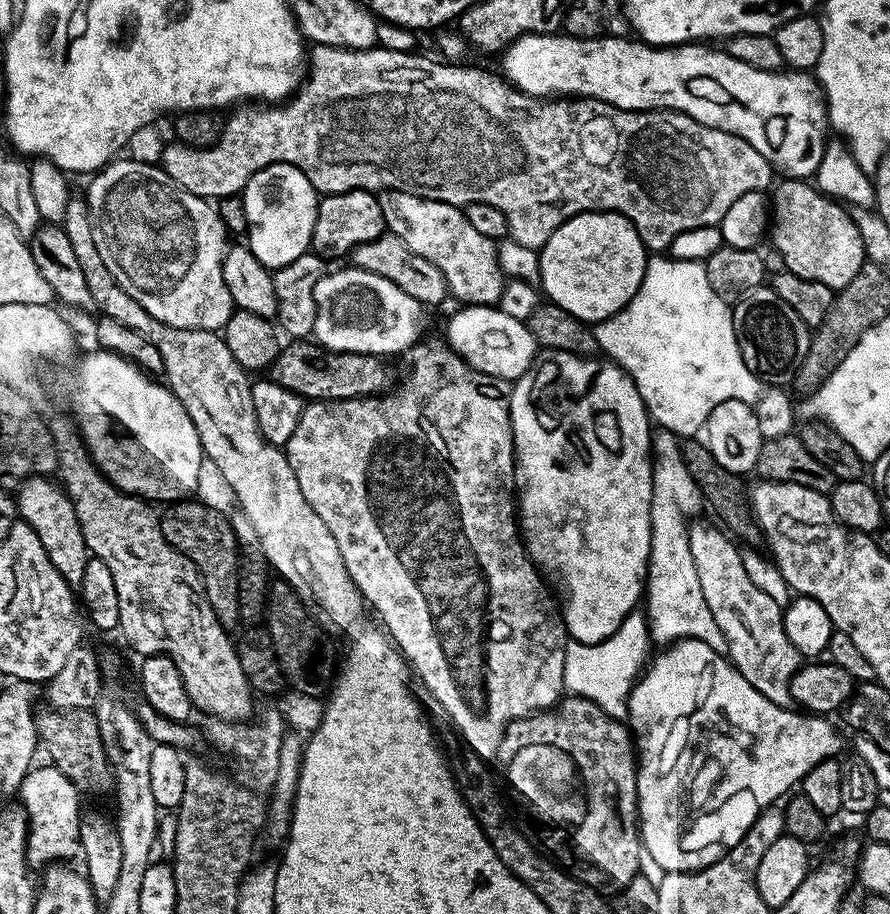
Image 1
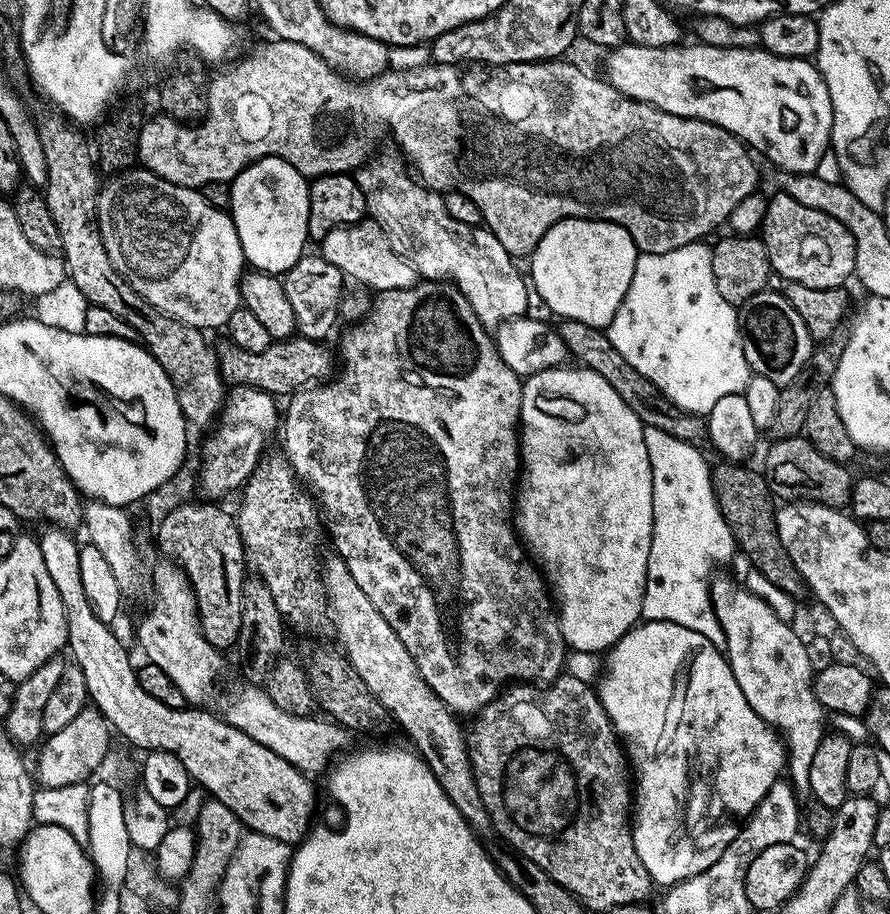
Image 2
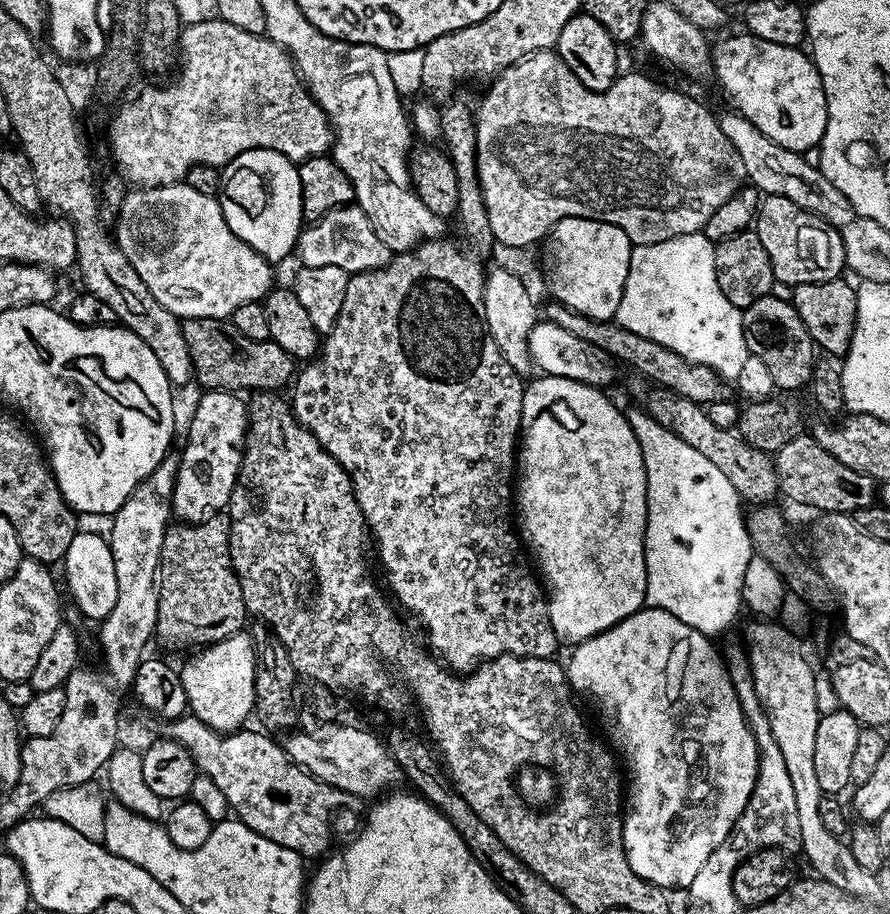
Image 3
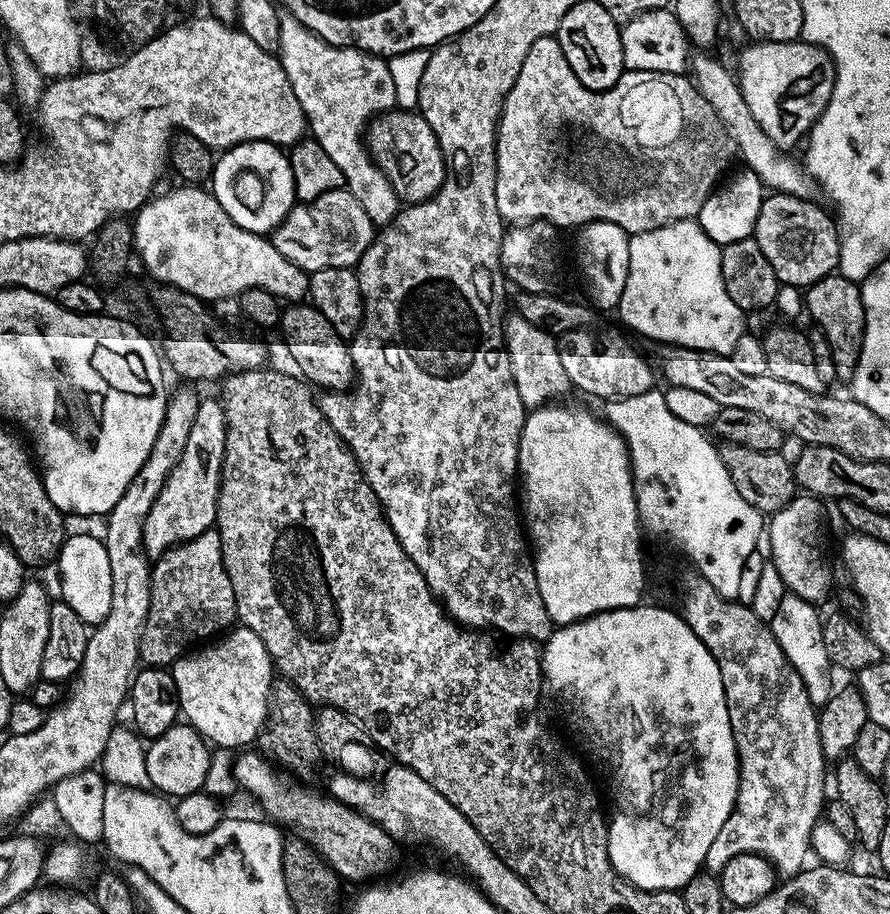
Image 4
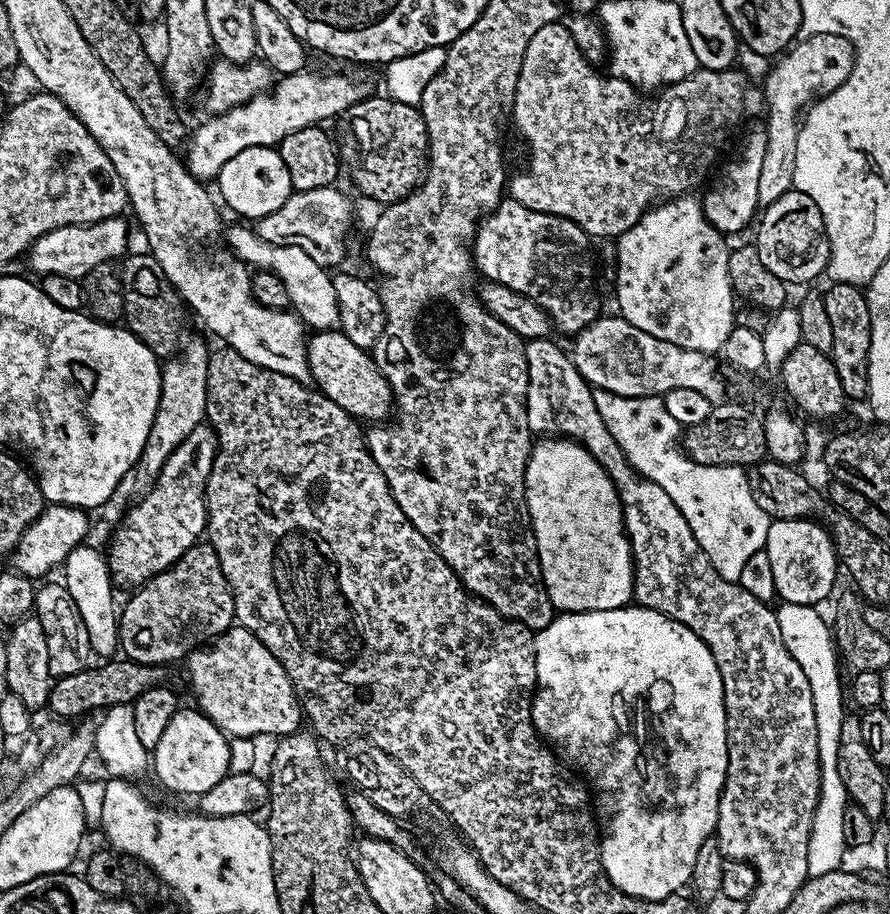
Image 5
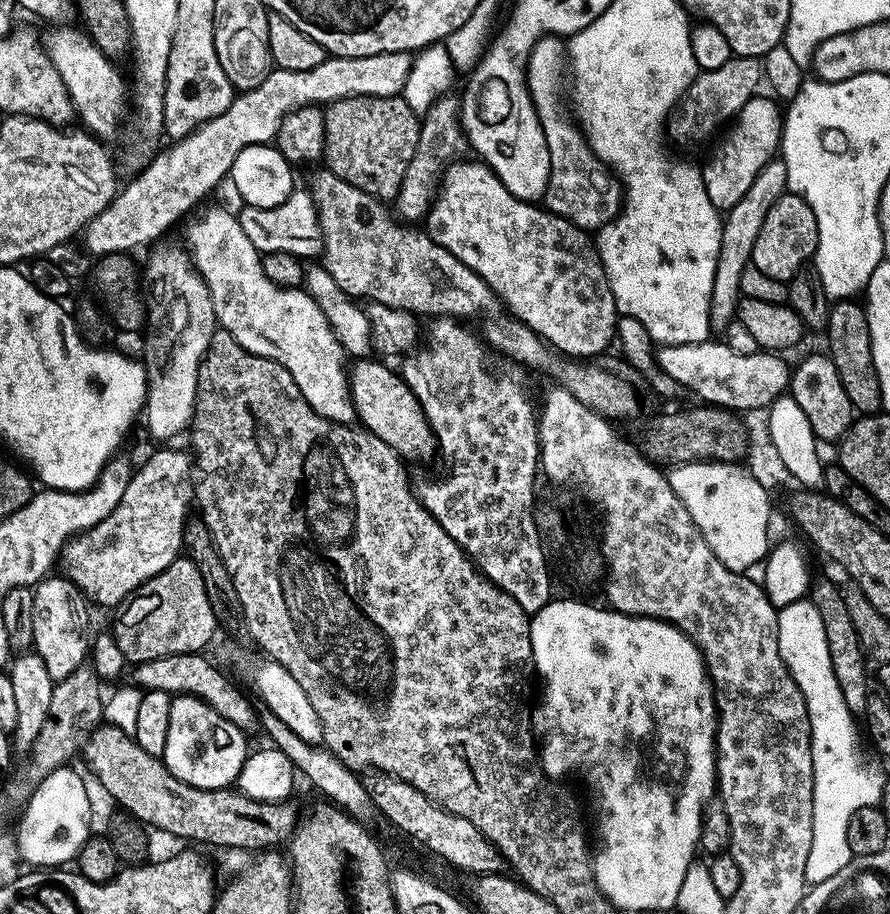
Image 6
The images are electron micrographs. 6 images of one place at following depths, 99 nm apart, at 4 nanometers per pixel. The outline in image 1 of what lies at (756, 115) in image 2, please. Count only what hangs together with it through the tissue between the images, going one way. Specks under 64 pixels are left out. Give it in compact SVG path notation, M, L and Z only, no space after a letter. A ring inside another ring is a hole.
M567 34L520 36L508 45L506 51L503 53L502 59L504 59L504 72L502 71L503 79L507 80L508 83L511 84L512 87L517 88L518 91L525 92L527 96L601 100L607 104L612 104L616 108L626 110L627 112L654 112L657 110L681 112L690 118L694 118L698 122L702 122L706 126L717 128L723 132L729 132L735 136L740 136L746 142L750 142L750 146L754 146L754 150L758 150L758 154L762 154L762 158L766 158L766 162L772 165L773 169L784 178L807 181L809 178L815 177L816 171L819 170L819 163L822 162L824 147L826 145L826 137L824 138L824 135L827 134L828 136L830 132L828 105L824 99L820 81L816 79L815 75L809 74L804 70L777 70L775 72L767 72L766 70L758 70L754 66L746 66L746 62L738 62L738 58L731 56L727 50L715 52L712 46L705 46L700 42L678 44L671 48L657 48L653 45L643 43L636 38L613 36L611 34L597 34L590 40L579 40L578 37L569 36Z

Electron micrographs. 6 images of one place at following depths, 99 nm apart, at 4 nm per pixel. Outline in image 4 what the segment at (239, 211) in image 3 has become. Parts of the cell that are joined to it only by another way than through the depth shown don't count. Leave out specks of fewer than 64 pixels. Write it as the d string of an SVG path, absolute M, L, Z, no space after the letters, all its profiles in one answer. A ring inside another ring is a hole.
M250 140L247 144L235 144L221 151L212 165L210 191L222 210L226 210L226 214L230 214L242 230L261 234L272 233L288 217L293 204L297 203L288 157L267 140Z

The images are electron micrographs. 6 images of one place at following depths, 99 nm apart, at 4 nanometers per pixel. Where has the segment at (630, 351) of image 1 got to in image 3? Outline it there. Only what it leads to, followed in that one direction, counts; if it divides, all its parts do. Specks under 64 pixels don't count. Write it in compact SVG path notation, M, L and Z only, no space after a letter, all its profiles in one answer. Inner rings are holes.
M703 232L682 234L666 242L637 244L630 254L630 270L626 274L626 286L622 290L622 302L618 302L614 320L626 330L658 342L691 364L712 368L721 380L734 382L740 373L740 361L748 355L741 309L730 304L715 276L716 244Z

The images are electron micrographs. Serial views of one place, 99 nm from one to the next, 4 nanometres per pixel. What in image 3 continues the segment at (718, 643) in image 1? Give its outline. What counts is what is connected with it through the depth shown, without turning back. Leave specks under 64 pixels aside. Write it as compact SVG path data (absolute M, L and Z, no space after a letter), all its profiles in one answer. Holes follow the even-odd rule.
M629 411L627 417L634 430L634 438L638 438L638 446L642 446L642 462L646 466L646 510L648 513L646 514L646 534L644 535L644 557L646 558L645 605L649 608L666 610L670 614L674 614L674 618L686 622L686 626L698 630L703 636L716 638L716 635L734 623L736 615L742 612L742 582L746 578L746 566L754 555L751 538L745 524L745 509L740 509L742 501L739 494L734 490L734 486L730 486L726 474L719 472L707 458L698 454L698 450L694 450L694 446L686 446L686 442L682 442L682 438L678 438L678 434L674 434L670 430L666 430L666 426L654 422L654 418L648 415L647 411L639 411Z

